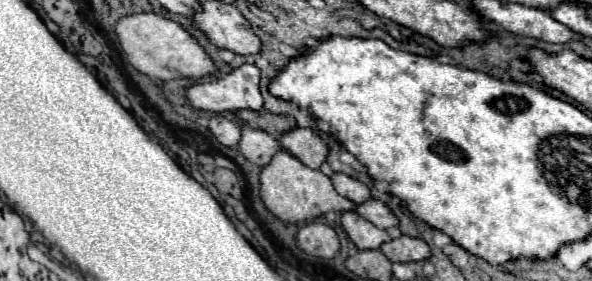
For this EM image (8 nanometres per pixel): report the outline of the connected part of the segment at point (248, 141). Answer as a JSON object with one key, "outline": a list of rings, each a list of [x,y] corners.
{"outline":[[[244,128],[242,130],[242,140],[238,150],[254,164],[266,166],[276,152],[282,150],[282,144],[276,136],[268,134],[266,130],[256,130],[256,128]]]}

